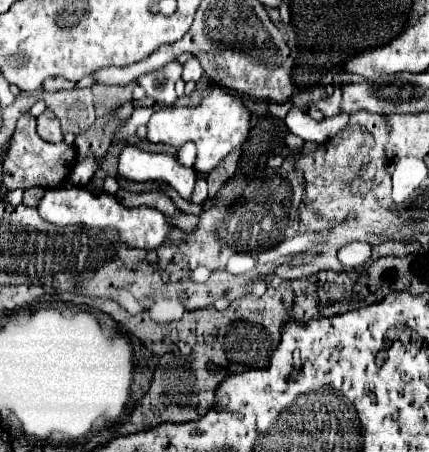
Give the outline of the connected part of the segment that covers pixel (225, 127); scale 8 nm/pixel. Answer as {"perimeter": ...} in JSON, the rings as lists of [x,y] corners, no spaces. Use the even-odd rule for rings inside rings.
{"perimeter":[[[209,83],[205,91],[207,95],[197,107],[167,107],[155,111],[147,123],[147,141],[167,143],[175,149],[185,143],[195,143],[195,169],[201,173],[211,173],[231,151],[245,147],[251,127],[251,111],[243,103],[243,99],[229,95],[227,89],[219,85]]]}

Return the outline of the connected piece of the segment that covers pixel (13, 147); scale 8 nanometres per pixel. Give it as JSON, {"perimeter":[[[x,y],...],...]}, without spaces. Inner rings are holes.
{"perimeter":[[[23,113],[17,121],[17,127],[15,127],[15,133],[9,141],[9,153],[7,153],[7,159],[3,163],[3,185],[5,189],[9,191],[15,191],[15,189],[29,189],[29,187],[45,187],[45,189],[53,189],[57,187],[63,179],[69,177],[69,169],[61,171],[61,163],[49,163],[51,161],[51,149],[49,145],[53,143],[45,143],[37,131],[35,131],[35,117],[29,115],[29,113]]]}

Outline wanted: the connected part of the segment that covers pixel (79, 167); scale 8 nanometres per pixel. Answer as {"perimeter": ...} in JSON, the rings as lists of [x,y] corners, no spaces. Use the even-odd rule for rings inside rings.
{"perimeter":[[[89,155],[85,161],[77,163],[75,169],[73,169],[73,173],[71,173],[71,181],[73,181],[73,185],[87,185],[89,179],[93,177],[95,169],[97,169],[97,161],[95,161],[93,155]]]}

